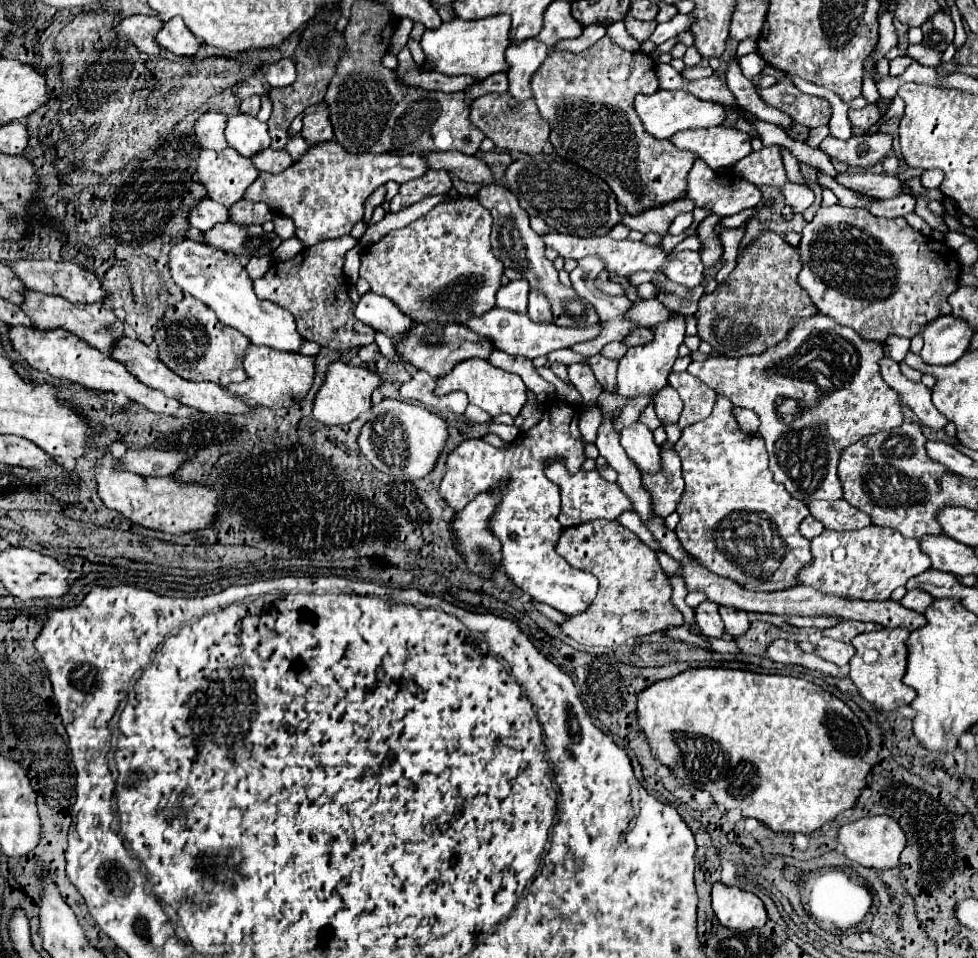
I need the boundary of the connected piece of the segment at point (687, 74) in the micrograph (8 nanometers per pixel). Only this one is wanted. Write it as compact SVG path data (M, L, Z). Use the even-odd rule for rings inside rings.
M709 66L706 68L693 67L685 69L681 75L687 80L696 80L700 78L710 77L710 75L713 75L713 71Z

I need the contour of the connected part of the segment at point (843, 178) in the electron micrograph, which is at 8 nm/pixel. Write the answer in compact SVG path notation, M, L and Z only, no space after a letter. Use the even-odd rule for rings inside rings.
M846 171L846 173L838 173L834 179L836 179L840 185L844 185L844 187L848 187L848 189L852 189L852 191L864 193L864 197L867 197L865 195L870 195L870 197L878 197L878 199L888 199L888 197L896 197L896 195L902 193L902 191L900 191L900 189L902 189L902 181L898 181L898 179L892 177L892 175L884 175L884 173Z

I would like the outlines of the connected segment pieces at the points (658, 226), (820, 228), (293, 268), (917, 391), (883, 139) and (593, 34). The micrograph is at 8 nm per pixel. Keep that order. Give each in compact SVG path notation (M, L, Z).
M678 199L678 201L672 201L672 203L664 205L664 207L644 211L638 217L624 215L622 223L628 225L630 229L634 229L634 231L640 231L640 233L666 235L678 213L693 212L694 208L695 205L692 199Z
M832 205L832 207L820 207L818 213L814 215L814 219L804 227L802 231L802 241L798 245L800 249L800 261L802 261L802 271L800 271L800 285L808 291L810 299L814 301L814 305L818 307L818 311L830 319L834 319L838 325L846 325L846 327L852 327L858 335L862 335L862 339L866 341L878 341L878 343L884 343L888 335L904 335L904 337L914 337L922 331L922 327L926 327L926 323L942 317L942 315L950 315L952 309L948 305L947 298L954 293L954 289L958 289L958 283L960 283L960 273L962 273L962 263L958 261L956 257L956 251L952 249L950 253L950 247L944 243L944 241L938 241L936 239L936 249L934 249L934 243L930 237L914 231L904 217L894 217L894 219L880 219L880 217L874 217L872 213L868 213L866 209L850 209L850 207L842 207L842 205Z
M352 235L322 241L314 247L302 249L294 259L274 263L266 275L253 282L256 296L286 307L296 320L297 329L308 341L336 351L358 349L374 343L374 329L362 325L354 317L354 303L348 295L348 281L344 275L344 255L356 245Z
M882 357L882 361L878 365L880 365L882 379L890 385L890 389L894 389L902 397L902 403L914 411L914 415L920 419L922 425L926 425L934 431L944 429L944 425L948 421L946 421L946 417L942 417L942 413L938 413L938 409L934 409L932 391L924 383L906 379L894 359Z
M876 133L876 135L852 135L848 141L836 139L836 137L826 137L820 143L820 149L830 155L838 157L838 161L852 165L852 167L862 167L868 169L882 161L886 153L892 149L892 135L888 133Z
M588 25L588 27L584 27L582 37L578 37L578 39L568 39L568 41L560 41L554 49L558 49L558 51L566 49L566 51L578 53L578 51L584 51L584 49L592 47L592 45L594 45L600 37L604 37L604 35L606 35L604 25Z

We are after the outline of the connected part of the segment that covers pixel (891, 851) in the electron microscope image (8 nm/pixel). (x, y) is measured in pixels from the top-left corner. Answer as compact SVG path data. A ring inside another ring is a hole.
M886 815L880 817L868 817L854 823L848 823L840 827L838 831L838 843L844 847L844 855L864 867L872 869L894 869L900 865L900 853L906 847L906 837L902 827Z

